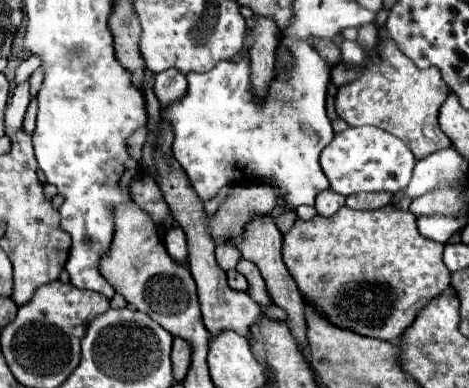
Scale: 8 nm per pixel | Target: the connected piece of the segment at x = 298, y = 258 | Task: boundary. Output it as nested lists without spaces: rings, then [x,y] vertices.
[[[386,205],[376,211],[352,211],[350,207],[338,209],[332,217],[316,215],[310,221],[296,219],[292,229],[282,237],[282,259],[300,295],[310,307],[324,315],[332,325],[394,343],[406,327],[412,325],[418,309],[450,285],[450,271],[442,263],[445,244],[426,241],[416,229],[416,217],[410,211],[398,211]]]

